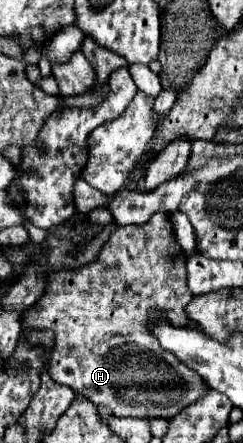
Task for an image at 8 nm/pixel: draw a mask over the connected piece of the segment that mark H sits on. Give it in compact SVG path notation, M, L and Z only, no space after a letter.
M154 213L144 225L124 225L118 227L110 241L102 247L98 261L82 267L82 269L62 269L54 271L46 279L46 289L40 299L22 313L20 325L22 333L26 331L54 331L54 345L50 353L46 353L46 371L48 375L72 387L76 393L84 395L98 407L106 407L112 415L120 417L164 417L170 419L186 403L194 403L206 393L206 385L200 375L182 365L174 355L164 351L160 343L146 331L146 323L150 319L170 319L174 325L186 325L186 305L194 299L186 281L186 251L178 245L174 237L174 229L170 223L170 215Z

